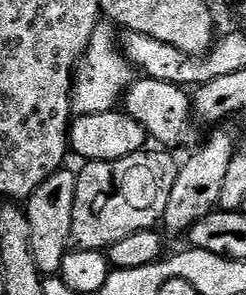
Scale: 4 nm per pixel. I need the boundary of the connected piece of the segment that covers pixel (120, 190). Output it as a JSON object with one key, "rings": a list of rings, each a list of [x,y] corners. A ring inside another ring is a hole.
{"rings":[[[143,150],[132,154],[128,158],[120,158],[119,160],[109,160],[108,162],[96,162],[91,160],[81,165],[82,169],[77,169],[76,175],[76,202],[72,210],[72,234],[70,239],[74,248],[83,248],[84,250],[109,250],[116,242],[120,242],[120,238],[128,238],[128,234],[136,234],[140,230],[148,230],[154,228],[159,223],[164,214],[164,210],[168,206],[168,197],[172,194],[172,185],[176,182],[176,174],[178,173],[180,164],[176,159],[173,160],[171,153],[166,150],[154,150],[158,152],[150,152],[151,150]]]}

